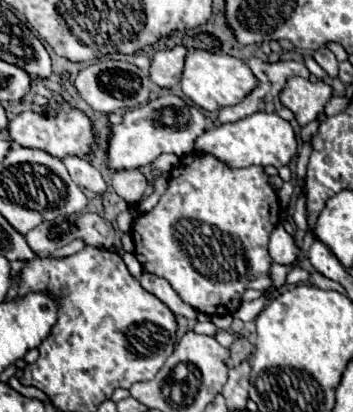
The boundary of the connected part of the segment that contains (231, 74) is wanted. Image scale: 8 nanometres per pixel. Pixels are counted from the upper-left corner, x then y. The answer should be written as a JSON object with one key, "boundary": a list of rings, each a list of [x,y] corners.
{"boundary":[[[190,50],[186,56],[186,66],[182,74],[182,92],[198,106],[208,112],[216,112],[224,106],[240,104],[254,88],[258,86],[258,78],[250,70],[244,60],[238,60],[228,54],[220,52],[206,52],[206,50]]]}

